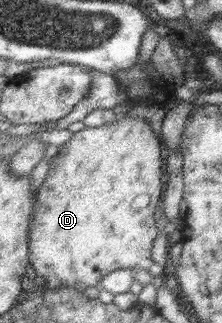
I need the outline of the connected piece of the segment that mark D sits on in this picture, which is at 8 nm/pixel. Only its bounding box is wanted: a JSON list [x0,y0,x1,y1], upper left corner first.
[28,116,165,292]

